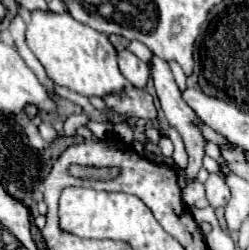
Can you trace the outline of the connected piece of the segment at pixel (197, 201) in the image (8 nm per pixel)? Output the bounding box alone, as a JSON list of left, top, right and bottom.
[182,181,210,209]

